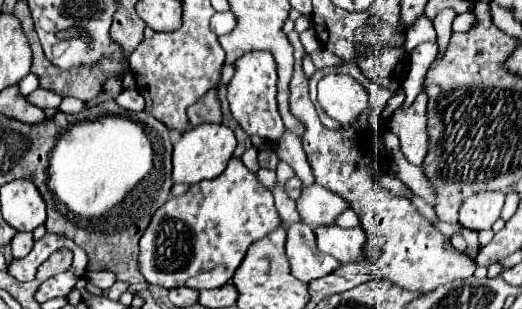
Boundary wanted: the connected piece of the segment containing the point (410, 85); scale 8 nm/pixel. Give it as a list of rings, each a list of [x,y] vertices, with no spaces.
[[[423,42],[417,48],[413,48],[407,56],[407,72],[405,72],[405,80],[403,80],[403,90],[405,90],[405,104],[403,108],[411,106],[413,100],[417,98],[417,94],[423,90],[423,80],[425,80],[425,72],[429,70],[431,62],[437,58],[439,54],[439,46],[437,42]]]

